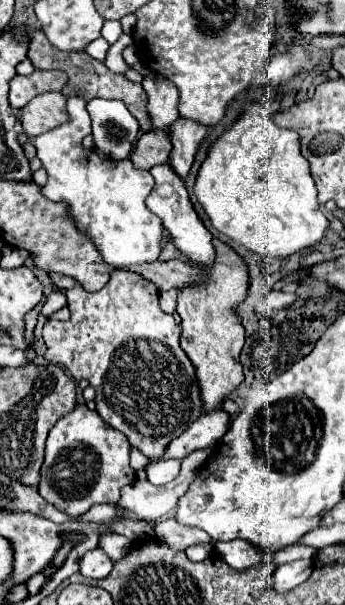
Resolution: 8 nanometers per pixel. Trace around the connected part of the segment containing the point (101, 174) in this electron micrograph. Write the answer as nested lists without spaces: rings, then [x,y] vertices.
[[[67,98],[67,112],[67,124],[33,138],[37,158],[49,174],[49,180],[43,186],[43,196],[53,202],[69,204],[77,228],[95,242],[107,264],[131,266],[157,260],[163,224],[145,206],[145,198],[153,186],[151,172],[135,170],[131,160],[117,164],[101,162],[93,150],[81,146],[83,136],[91,132],[91,118],[85,110],[85,102],[81,98]]]

